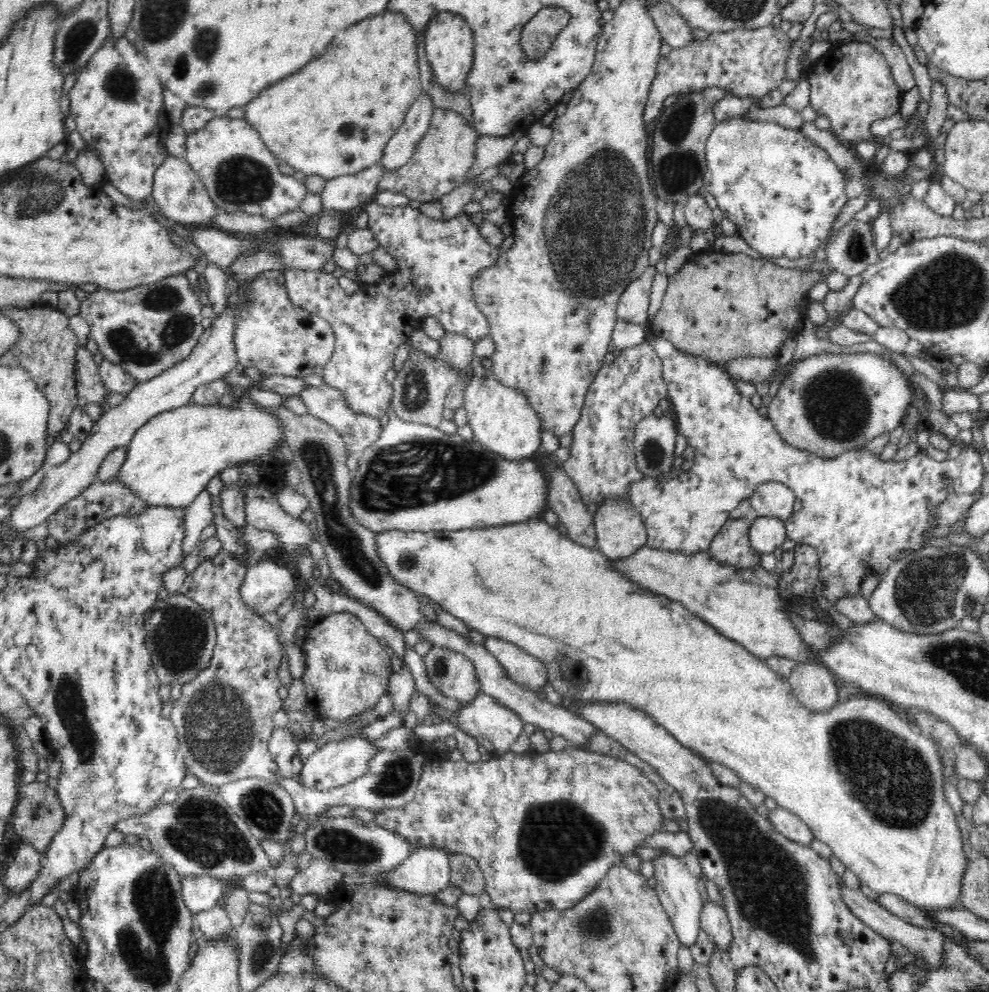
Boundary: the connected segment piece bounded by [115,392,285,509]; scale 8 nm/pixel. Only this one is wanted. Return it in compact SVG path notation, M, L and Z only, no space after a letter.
M247 392L234 398L229 407L190 402L153 416L134 432L115 480L132 489L149 506L186 509L225 468L247 461L272 472L278 463L276 448L284 441L278 415L260 407Z

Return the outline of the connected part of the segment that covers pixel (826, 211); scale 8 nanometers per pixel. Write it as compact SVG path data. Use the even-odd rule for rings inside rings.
M738 115L731 119L716 122L710 136L707 138L705 151L707 166L707 171L703 176L705 189L714 196L718 207L723 212L723 216L728 218L728 220L732 220L736 225L737 234L764 257L774 257L776 259L786 257L790 260L796 260L796 258L814 254L829 236L829 230L832 229L834 221L838 218L842 207L849 199L845 191L847 181L845 174L838 168L831 156L822 147L808 139L800 129L786 128L774 122L750 121L744 119L742 115Z

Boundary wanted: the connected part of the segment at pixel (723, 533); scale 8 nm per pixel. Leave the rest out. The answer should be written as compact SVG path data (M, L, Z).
M751 513L747 517L728 519L710 544L712 557L738 568L760 567L760 553L750 546L748 530L752 526Z

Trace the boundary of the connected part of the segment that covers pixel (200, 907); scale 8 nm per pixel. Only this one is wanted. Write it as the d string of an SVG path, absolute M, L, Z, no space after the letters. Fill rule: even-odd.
M181 876L181 895L185 905L193 914L210 910L217 904L225 889L225 883L214 877Z

